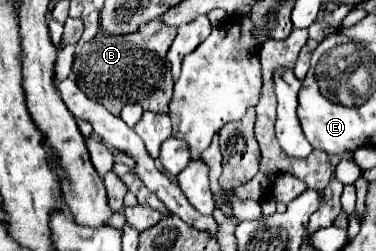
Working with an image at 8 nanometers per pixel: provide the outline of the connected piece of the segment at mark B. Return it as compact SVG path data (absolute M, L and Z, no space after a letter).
M159 19L149 21L135 33L107 35L99 33L87 41L75 55L73 73L79 89L93 101L105 105L113 115L119 115L121 105L139 103L145 111L167 113L173 91L169 63L165 55L177 35L175 27L165 27Z

